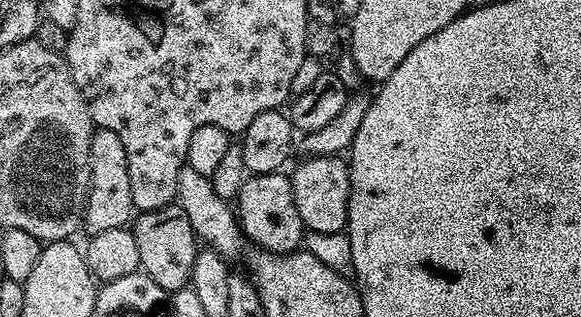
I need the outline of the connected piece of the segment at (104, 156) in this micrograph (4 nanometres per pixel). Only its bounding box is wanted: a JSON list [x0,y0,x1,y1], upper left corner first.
[83,129,134,236]

